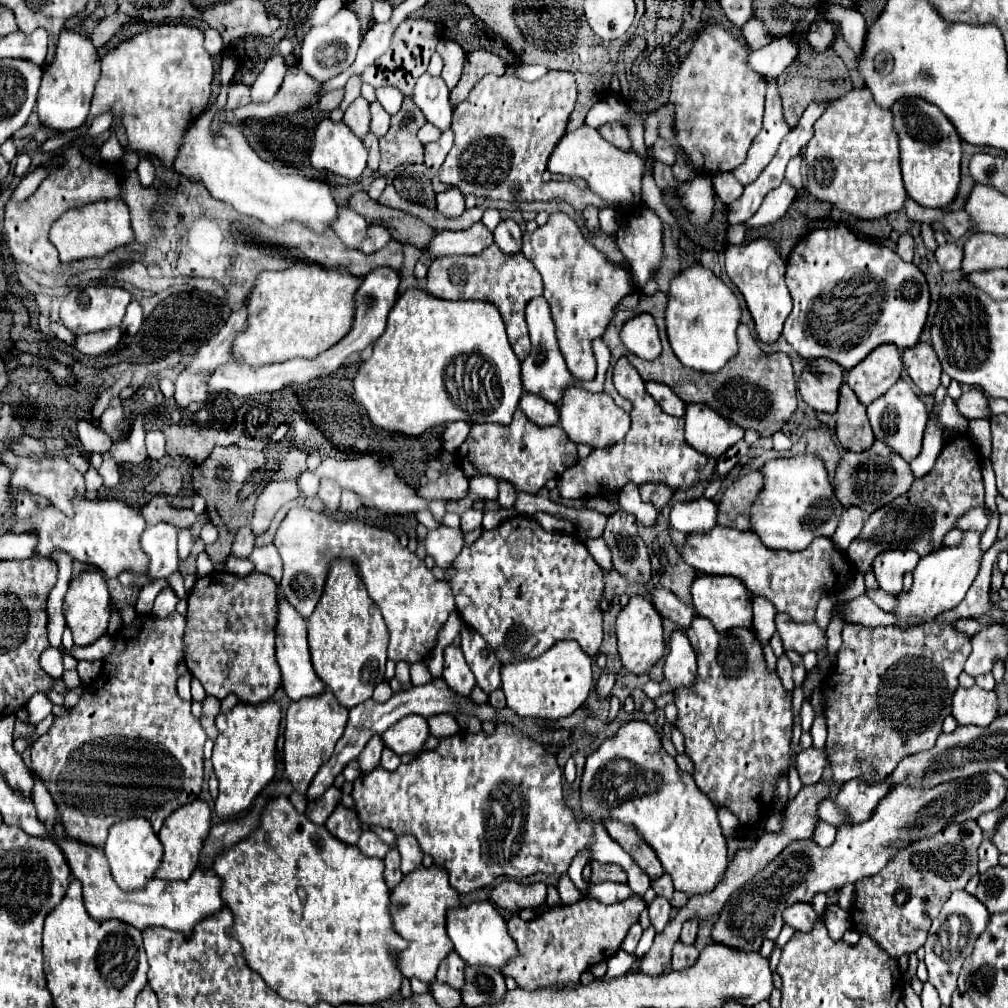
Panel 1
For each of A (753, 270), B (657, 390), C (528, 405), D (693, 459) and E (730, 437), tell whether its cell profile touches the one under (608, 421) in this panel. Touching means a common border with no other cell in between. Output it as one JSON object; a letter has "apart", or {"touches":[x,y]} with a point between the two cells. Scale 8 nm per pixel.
{"A":"apart","B":"apart","C":{"touches":[558,413]},"D":{"touches":[621,439]},"E":"apart"}

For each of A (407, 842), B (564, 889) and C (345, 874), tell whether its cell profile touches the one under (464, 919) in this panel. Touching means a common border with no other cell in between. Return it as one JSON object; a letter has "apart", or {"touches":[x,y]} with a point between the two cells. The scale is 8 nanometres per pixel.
{"A":"apart","B":"apart","C":"apart"}

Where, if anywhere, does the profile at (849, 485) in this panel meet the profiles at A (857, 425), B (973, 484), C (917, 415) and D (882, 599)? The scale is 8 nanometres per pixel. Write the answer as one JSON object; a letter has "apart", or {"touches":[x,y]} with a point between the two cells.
{"A":{"touches":[860,451]},"B":{"touches":[892,499]},"C":{"touches":[892,449]},"D":"apart"}

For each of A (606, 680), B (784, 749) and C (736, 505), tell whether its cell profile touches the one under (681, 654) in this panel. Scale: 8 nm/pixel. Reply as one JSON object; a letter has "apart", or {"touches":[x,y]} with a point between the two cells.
{"A":"apart","B":{"touches":[696,662]},"C":"apart"}

